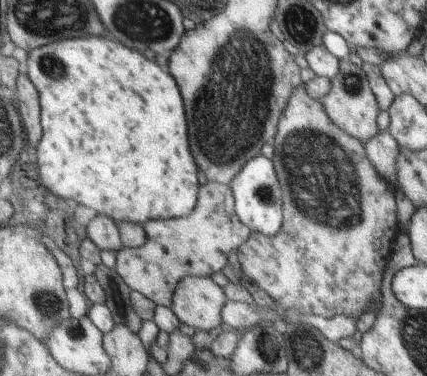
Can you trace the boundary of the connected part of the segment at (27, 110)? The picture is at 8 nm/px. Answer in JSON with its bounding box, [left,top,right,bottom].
[17,73,41,151]

